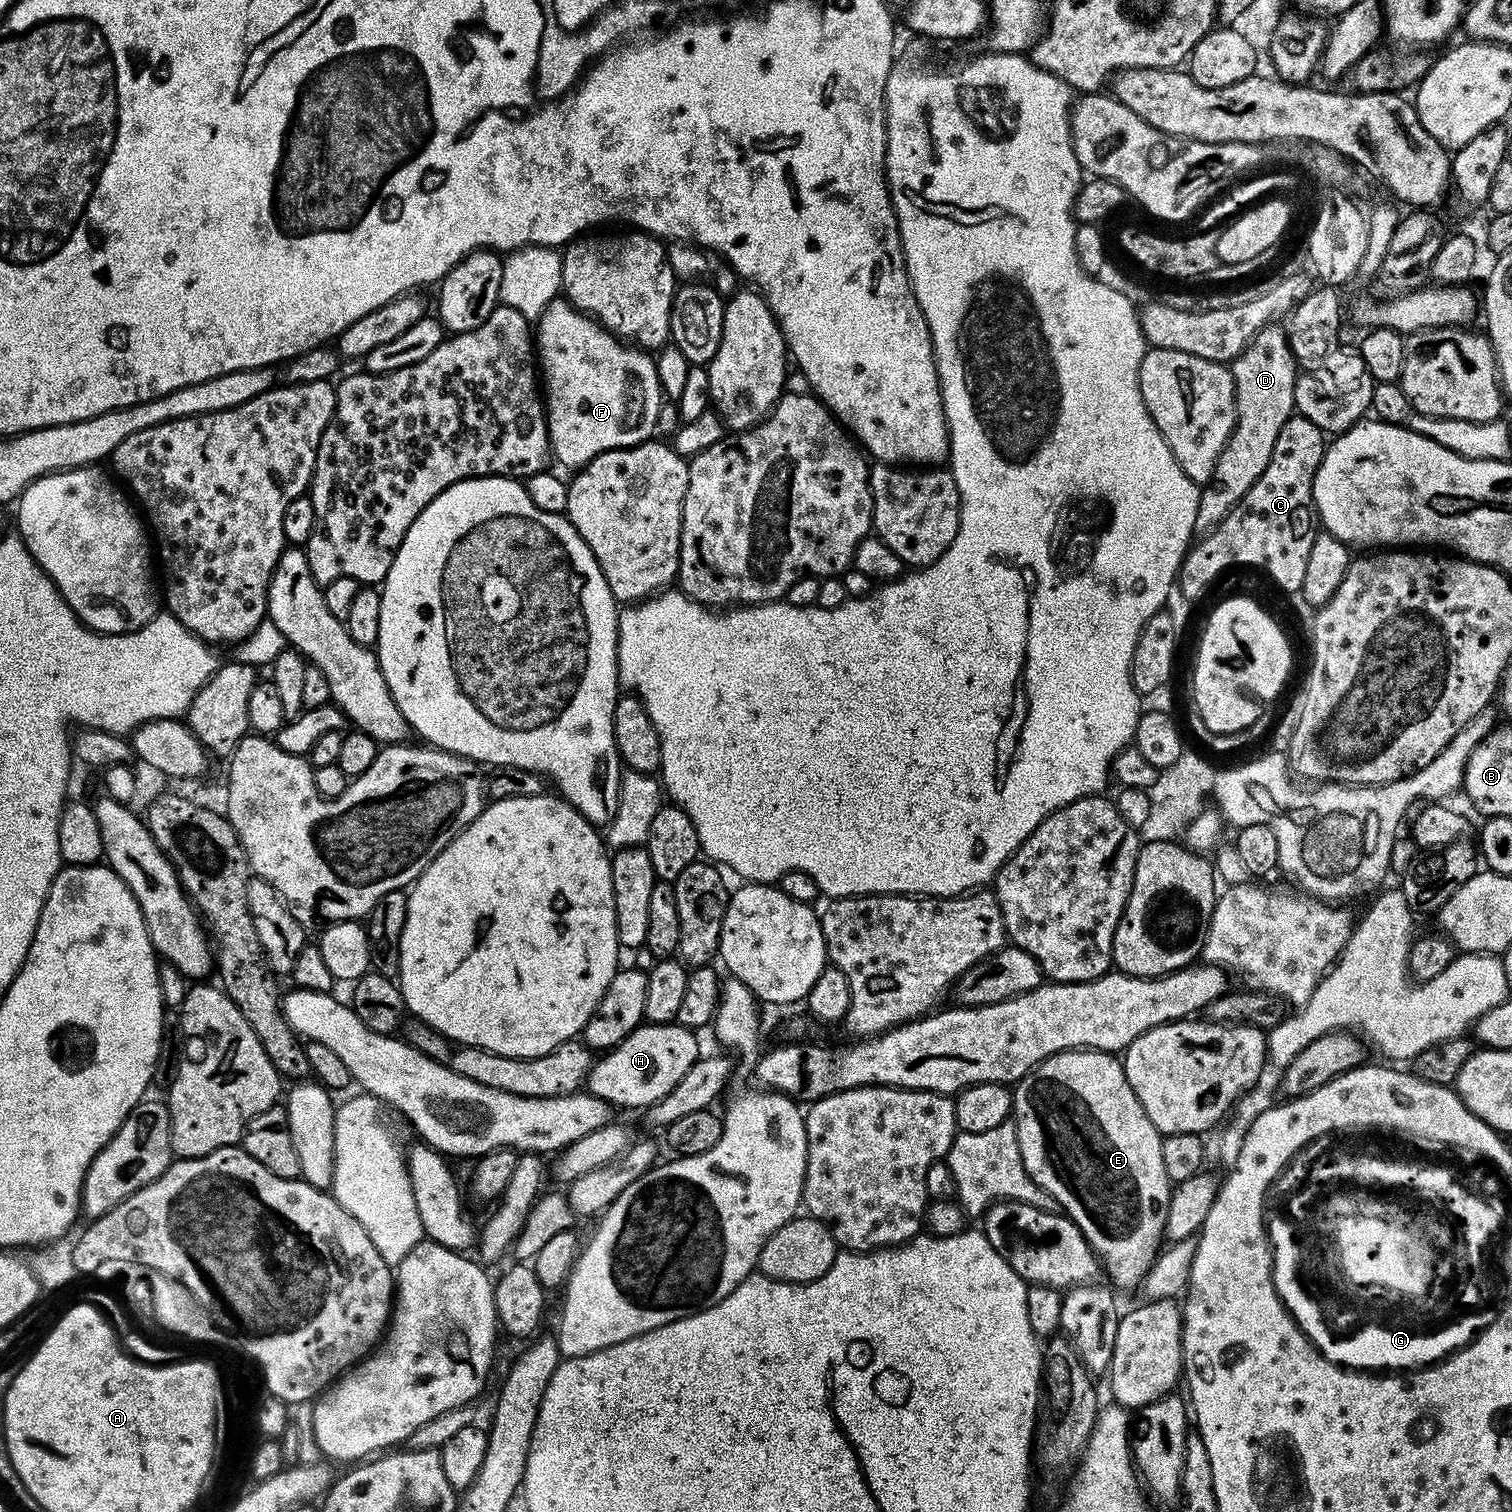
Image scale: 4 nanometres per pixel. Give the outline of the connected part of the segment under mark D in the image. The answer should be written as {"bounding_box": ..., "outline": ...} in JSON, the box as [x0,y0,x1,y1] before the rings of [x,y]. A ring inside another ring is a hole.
{"bounding_box":[1194,324,1298,533],"outline":[[[1269,324],[1231,361],[1236,387],[1236,425],[1214,466],[1211,480],[1200,488],[1198,514],[1194,518],[1197,533],[1211,532],[1245,503],[1250,486],[1270,466],[1274,442],[1278,442],[1282,426],[1294,415],[1298,361],[1289,344],[1289,333],[1278,325]]]}

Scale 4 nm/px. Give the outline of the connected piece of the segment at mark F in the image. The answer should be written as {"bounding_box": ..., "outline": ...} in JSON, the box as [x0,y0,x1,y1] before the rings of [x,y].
{"bounding_box":[534,298,662,470],"outline":[[[566,298],[551,300],[546,310],[540,315],[534,328],[534,348],[538,353],[538,368],[542,373],[542,388],[546,393],[546,415],[548,417],[548,442],[552,445],[555,463],[565,464],[571,470],[579,470],[590,463],[594,457],[615,448],[632,448],[636,444],[643,444],[645,440],[653,439],[656,423],[660,420],[660,400],[662,391],[659,382],[655,359],[645,349],[639,346],[629,346],[620,337],[612,335],[608,329],[597,324],[591,316],[577,312],[576,307]]]}

